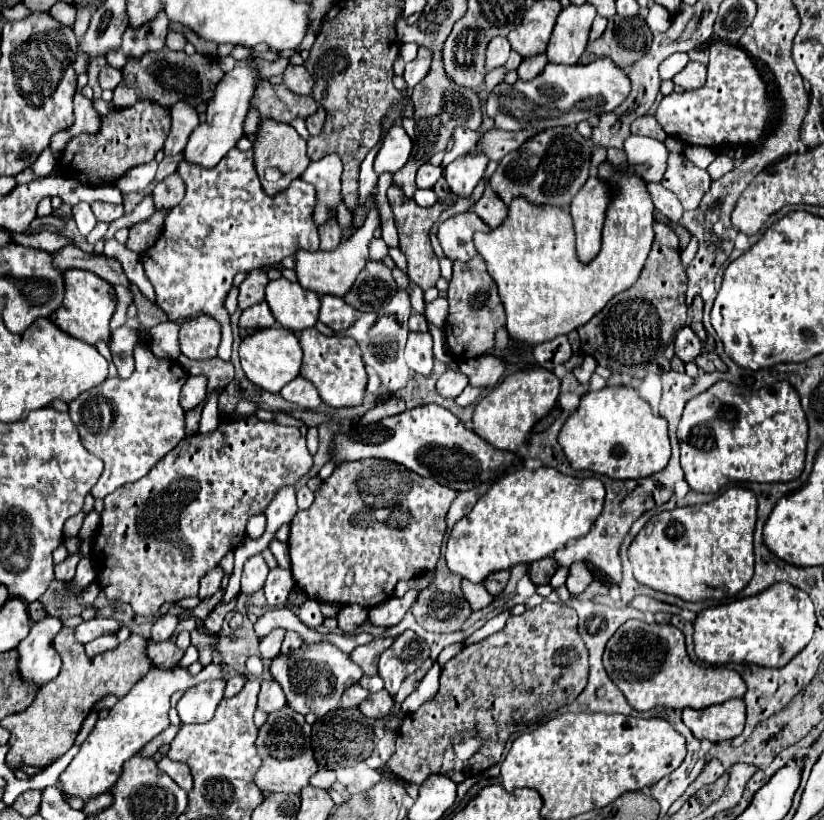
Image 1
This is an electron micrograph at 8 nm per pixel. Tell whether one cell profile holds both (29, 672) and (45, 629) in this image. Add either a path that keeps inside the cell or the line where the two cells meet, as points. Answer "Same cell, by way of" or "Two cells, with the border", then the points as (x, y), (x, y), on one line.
Same cell, by way of (35, 668)

